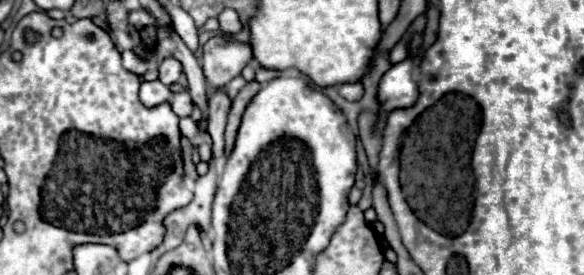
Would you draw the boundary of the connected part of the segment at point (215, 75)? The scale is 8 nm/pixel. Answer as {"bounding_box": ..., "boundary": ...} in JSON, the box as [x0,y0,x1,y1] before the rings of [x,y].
{"bounding_box":[202,36,252,92],"boundary":[[[214,36],[204,44],[202,70],[210,92],[222,90],[252,60],[252,48],[238,44],[230,36]]]}

